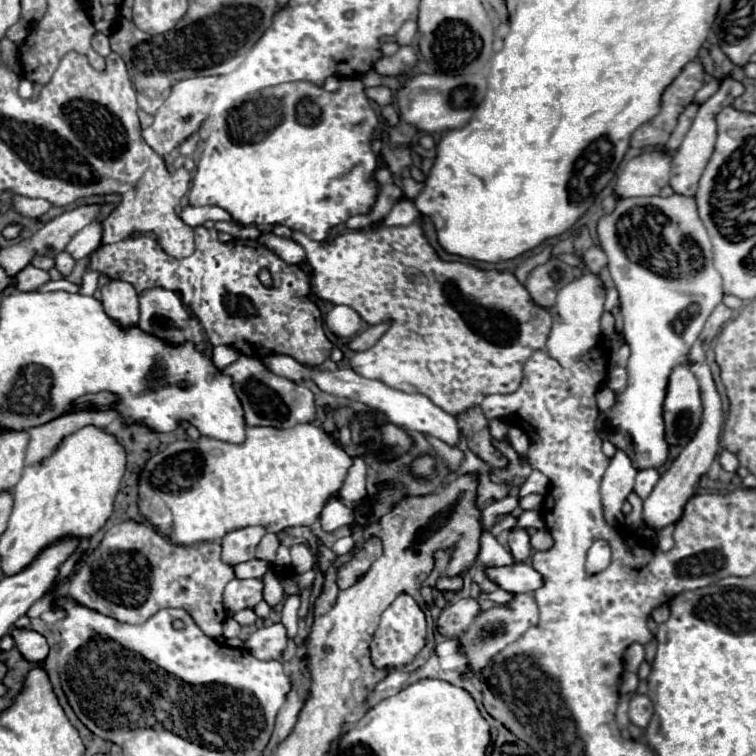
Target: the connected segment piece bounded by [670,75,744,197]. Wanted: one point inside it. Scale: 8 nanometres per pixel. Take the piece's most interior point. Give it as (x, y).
(690, 160)

